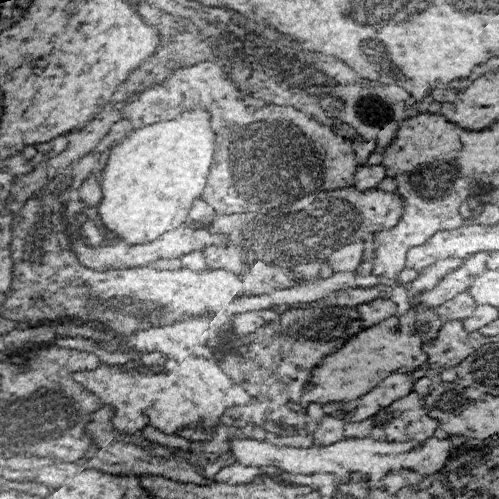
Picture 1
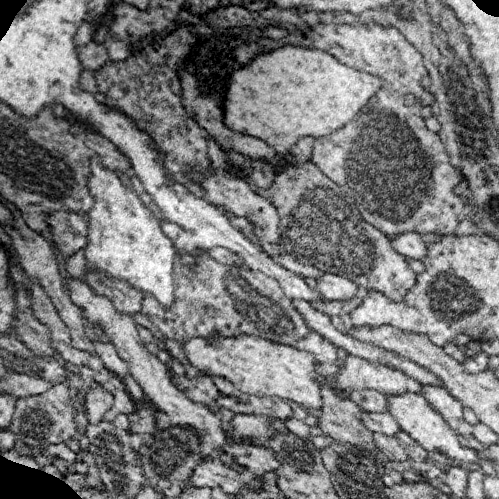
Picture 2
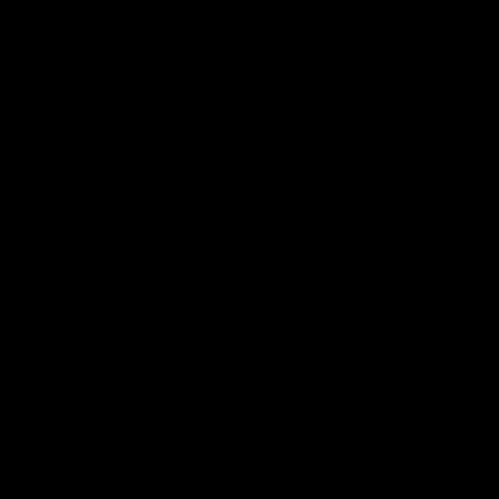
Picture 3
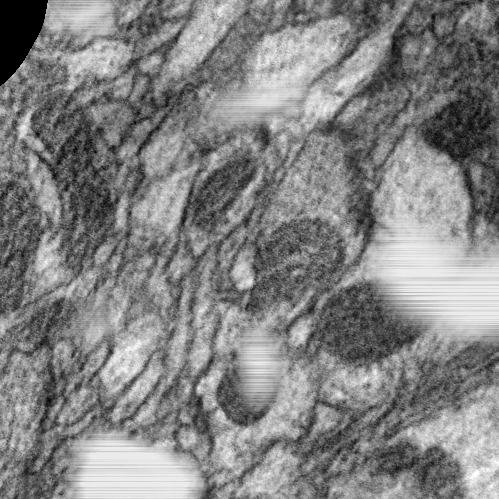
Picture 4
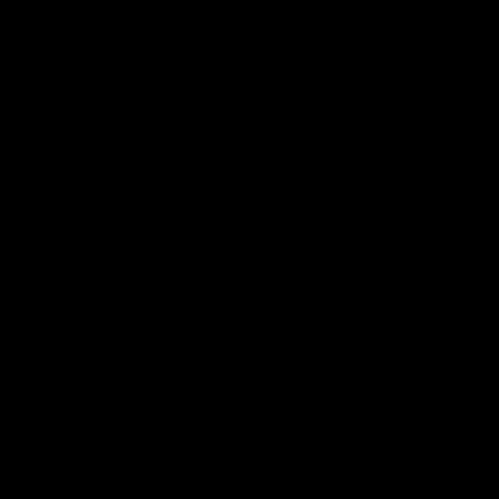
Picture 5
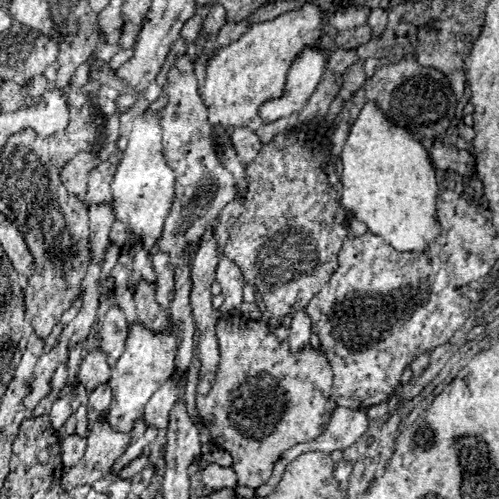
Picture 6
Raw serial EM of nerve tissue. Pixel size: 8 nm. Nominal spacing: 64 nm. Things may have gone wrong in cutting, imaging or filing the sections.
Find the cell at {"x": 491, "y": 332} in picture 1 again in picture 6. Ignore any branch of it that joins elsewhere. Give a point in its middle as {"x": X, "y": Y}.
{"x": 92, "y": 373}

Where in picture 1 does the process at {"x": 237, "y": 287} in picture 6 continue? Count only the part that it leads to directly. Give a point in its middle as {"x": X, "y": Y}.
{"x": 346, "y": 258}

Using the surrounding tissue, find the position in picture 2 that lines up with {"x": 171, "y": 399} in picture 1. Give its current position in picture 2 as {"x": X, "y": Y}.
{"x": 118, "y": 257}

